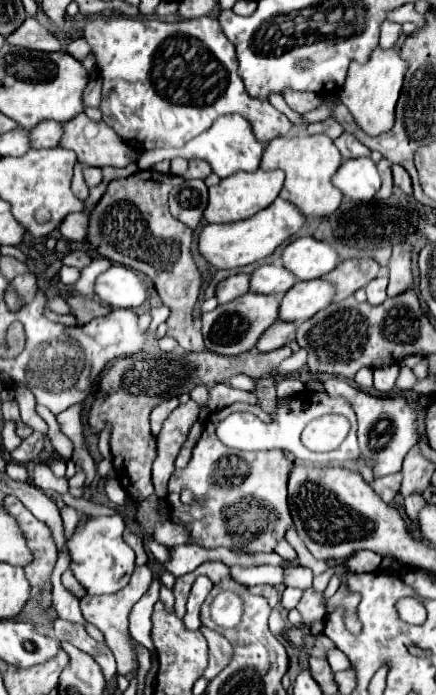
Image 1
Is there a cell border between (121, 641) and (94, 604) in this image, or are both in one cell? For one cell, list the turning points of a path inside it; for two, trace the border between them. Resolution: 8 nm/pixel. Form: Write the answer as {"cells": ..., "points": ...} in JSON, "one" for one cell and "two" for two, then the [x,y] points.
{"cells":"one","points":[[124,632]]}

